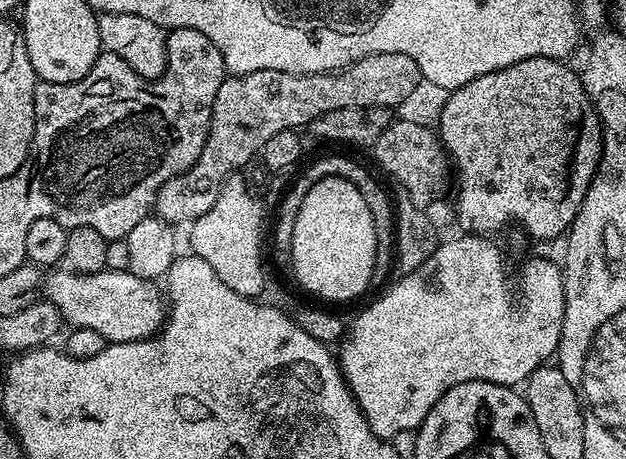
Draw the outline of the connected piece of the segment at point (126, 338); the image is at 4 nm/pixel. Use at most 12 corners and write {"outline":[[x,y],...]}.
{"outline":[[59,268],[41,290],[110,344],[159,333],[165,294],[129,270]]}

